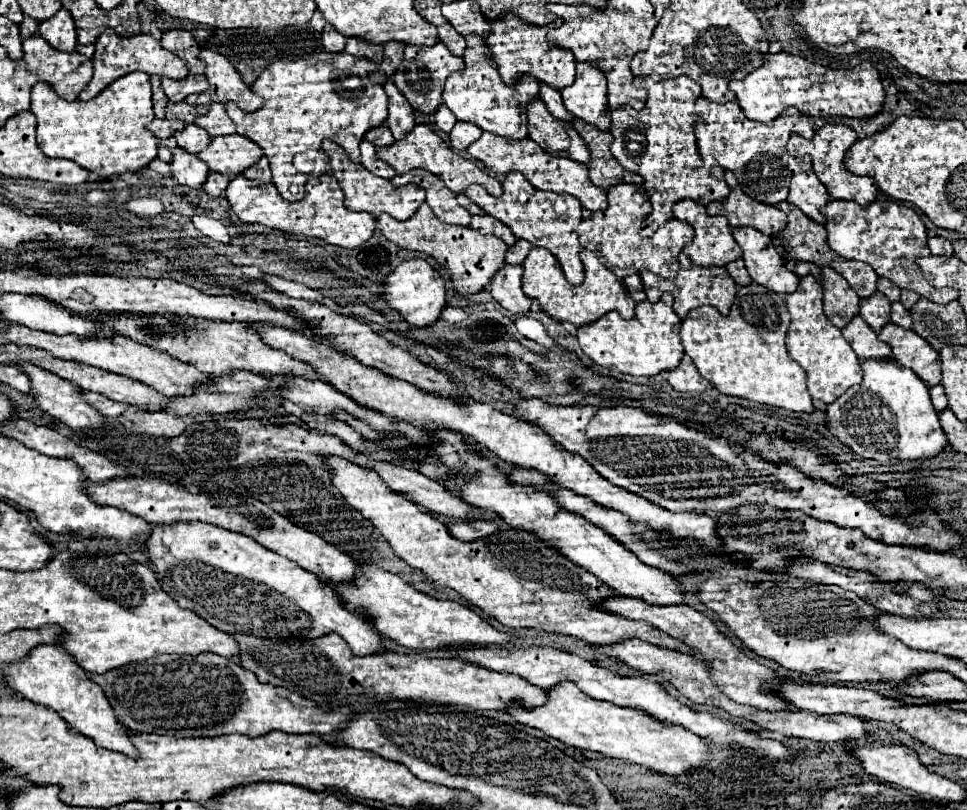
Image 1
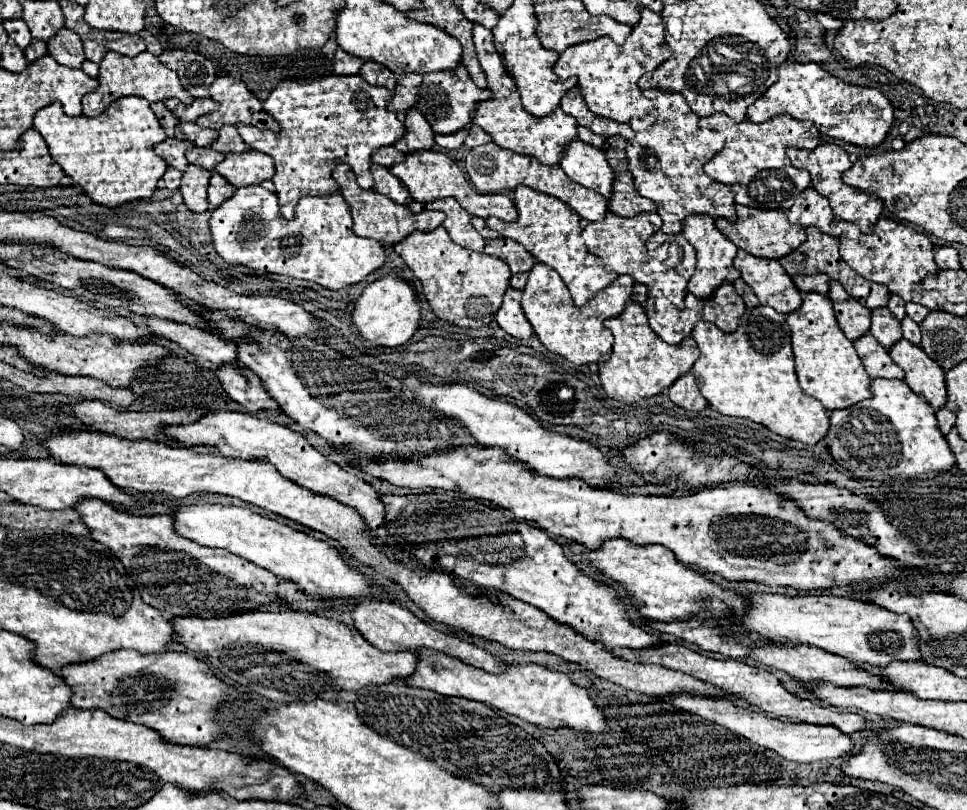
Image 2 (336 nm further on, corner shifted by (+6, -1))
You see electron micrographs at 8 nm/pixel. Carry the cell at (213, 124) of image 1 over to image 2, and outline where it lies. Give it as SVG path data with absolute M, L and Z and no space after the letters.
M224 125L218 129L218 137L216 141L210 145L214 151L220 151L220 153L244 153L248 151L250 147L240 139L238 131L234 125Z

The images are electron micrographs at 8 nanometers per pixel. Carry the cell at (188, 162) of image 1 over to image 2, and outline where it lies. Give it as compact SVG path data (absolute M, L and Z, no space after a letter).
M188 165L188 169L182 173L182 185L180 193L184 197L184 203L190 211L208 211L208 199L206 199L206 187L210 181L210 171L204 171L202 167Z

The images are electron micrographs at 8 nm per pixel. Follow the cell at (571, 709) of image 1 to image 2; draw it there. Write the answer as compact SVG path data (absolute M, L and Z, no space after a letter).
M418 649L418 655L420 655L420 667L416 667L416 675L412 675L412 679L406 679L408 685L420 689L432 689L438 691L440 695L472 699L492 709L500 709L510 715L516 715L538 727L550 727L550 729L568 727L574 731L594 731L594 733L602 733L606 729L606 719L600 707L596 707L588 691L576 685L566 673L552 671L542 665L508 665L506 673L494 675L494 673L486 673L484 669L472 667L456 657L448 657L444 653Z

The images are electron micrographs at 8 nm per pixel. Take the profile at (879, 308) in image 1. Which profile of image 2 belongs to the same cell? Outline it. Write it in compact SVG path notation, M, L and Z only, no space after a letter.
M886 307L874 309L874 311L872 311L870 335L874 335L876 341L878 341L882 347L890 349L890 347L902 337L900 321L898 321Z

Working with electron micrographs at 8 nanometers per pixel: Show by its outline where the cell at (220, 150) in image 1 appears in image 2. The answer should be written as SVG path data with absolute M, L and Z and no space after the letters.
M244 151L240 155L228 153L224 157L224 163L218 163L214 169L222 177L226 177L234 187L246 187L246 185L258 185L274 175L274 163L272 157L258 151Z

